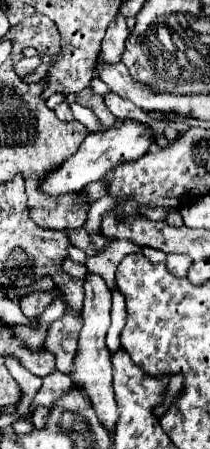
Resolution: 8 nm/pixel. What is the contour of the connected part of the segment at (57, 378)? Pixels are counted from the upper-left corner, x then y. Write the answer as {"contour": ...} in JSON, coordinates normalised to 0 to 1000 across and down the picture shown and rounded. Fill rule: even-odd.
{"contour":[[[281,824],[224,833],[224,842],[205,837],[205,860],[195,860],[195,869],[176,873],[176,882],[157,891],[148,913],[186,900],[233,909],[243,895],[262,895],[290,878],[310,878],[310,869],[329,869],[329,860],[338,860],[338,842],[319,833],[290,833]]]}

